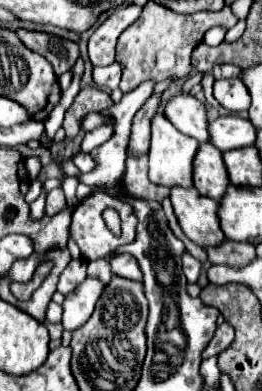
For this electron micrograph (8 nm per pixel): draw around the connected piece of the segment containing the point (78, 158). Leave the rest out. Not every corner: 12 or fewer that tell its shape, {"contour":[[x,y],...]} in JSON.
{"contour":[[75,152],[71,156],[81,172],[93,170],[95,162],[89,154]]}

